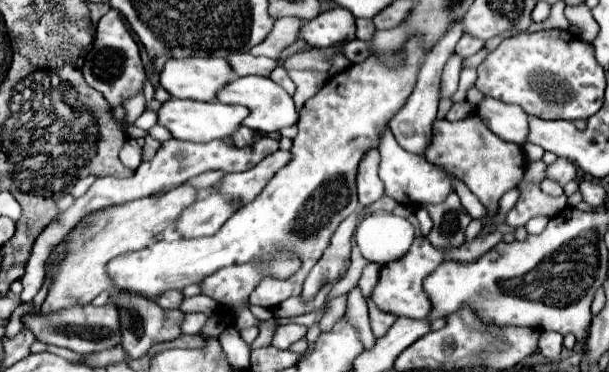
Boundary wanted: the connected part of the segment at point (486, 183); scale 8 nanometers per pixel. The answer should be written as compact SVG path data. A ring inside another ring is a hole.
M477 115L455 123L447 119L437 119L433 123L431 143L427 145L423 157L429 163L443 165L447 171L451 171L451 175L461 179L471 189L471 193L483 203L489 215L495 215L501 195L517 187L525 175L523 147L517 143L507 143L493 135Z

